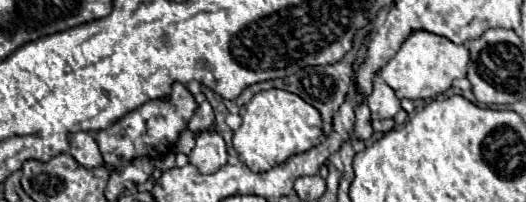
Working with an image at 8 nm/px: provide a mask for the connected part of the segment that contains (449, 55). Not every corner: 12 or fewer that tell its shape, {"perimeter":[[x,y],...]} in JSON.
{"perimeter":[[414,30],[380,78],[398,98],[434,98],[470,52]]}

